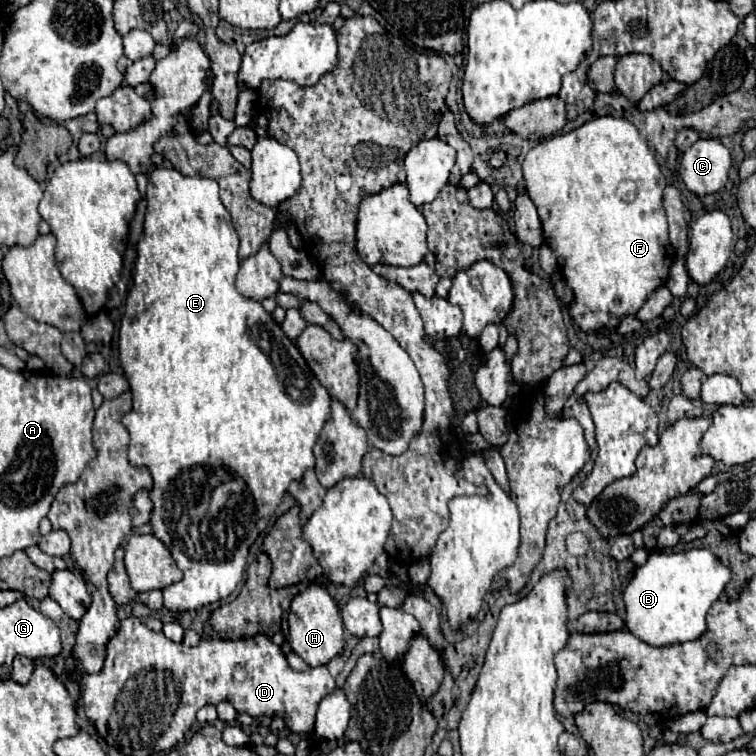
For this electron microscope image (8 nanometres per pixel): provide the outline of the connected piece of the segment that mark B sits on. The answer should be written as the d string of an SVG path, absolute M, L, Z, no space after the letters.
M693 548L679 554L651 554L649 560L637 568L633 580L623 592L627 616L625 626L627 630L637 636L639 640L651 644L651 646L671 646L681 644L687 640L697 640L705 632L705 616L711 604L719 598L727 582L731 580L731 570L719 562L717 556L713 556L707 548Z

